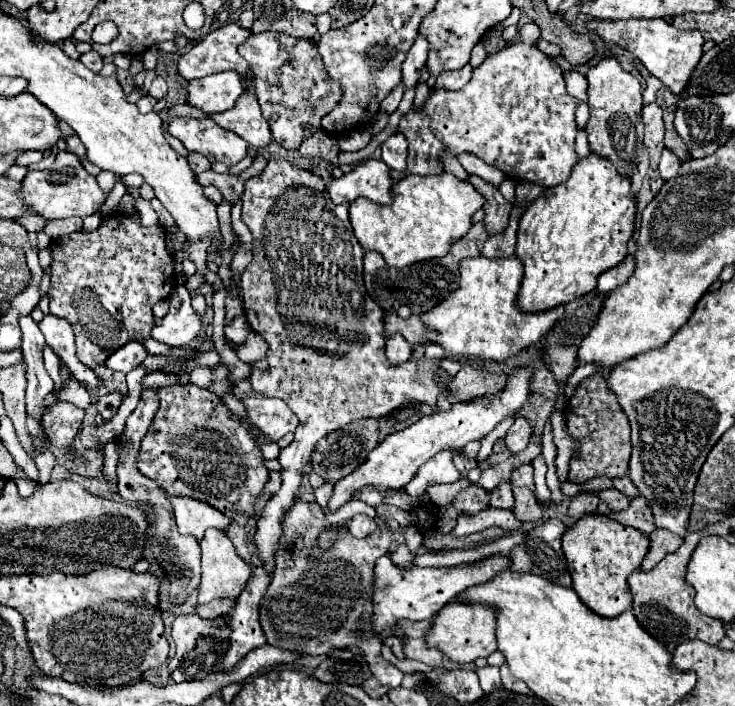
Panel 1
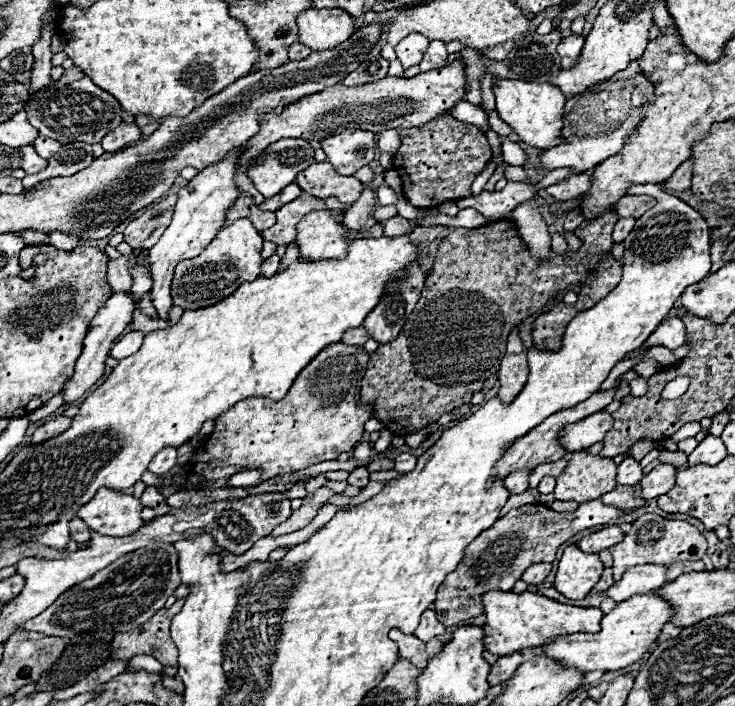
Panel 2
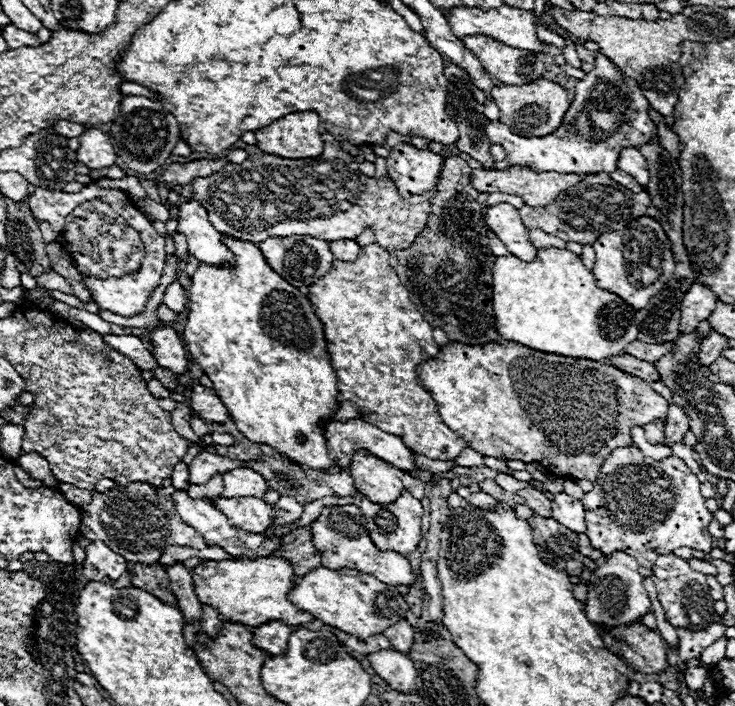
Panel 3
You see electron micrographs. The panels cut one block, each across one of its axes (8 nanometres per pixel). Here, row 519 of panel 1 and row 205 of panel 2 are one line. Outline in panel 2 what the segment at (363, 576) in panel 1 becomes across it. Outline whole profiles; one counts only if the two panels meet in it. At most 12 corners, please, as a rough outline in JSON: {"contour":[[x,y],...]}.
{"contour":[[306,192],[276,210],[276,224],[264,240],[288,246],[296,240],[296,224],[326,204]]}

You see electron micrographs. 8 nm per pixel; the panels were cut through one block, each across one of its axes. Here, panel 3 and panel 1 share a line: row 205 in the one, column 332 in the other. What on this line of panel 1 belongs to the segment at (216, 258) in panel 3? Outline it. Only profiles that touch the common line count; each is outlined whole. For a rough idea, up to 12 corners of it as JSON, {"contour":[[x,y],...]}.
{"contour":[[368,158],[332,180],[334,204],[360,196],[390,204],[394,180],[382,160]]}

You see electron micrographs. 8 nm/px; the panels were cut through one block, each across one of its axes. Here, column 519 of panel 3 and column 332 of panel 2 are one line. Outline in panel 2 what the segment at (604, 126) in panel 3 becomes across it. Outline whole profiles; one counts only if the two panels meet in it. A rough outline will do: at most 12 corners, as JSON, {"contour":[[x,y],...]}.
{"contour":[[346,130],[322,140],[338,174],[374,160],[374,134]]}

